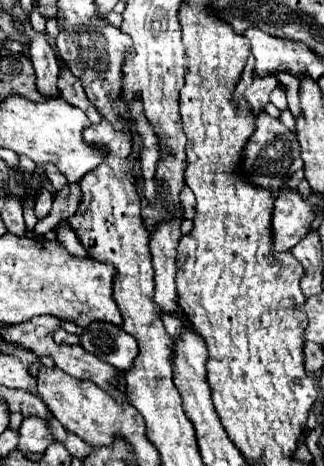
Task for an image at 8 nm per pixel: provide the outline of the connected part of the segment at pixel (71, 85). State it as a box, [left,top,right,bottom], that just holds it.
[57,68,101,124]

